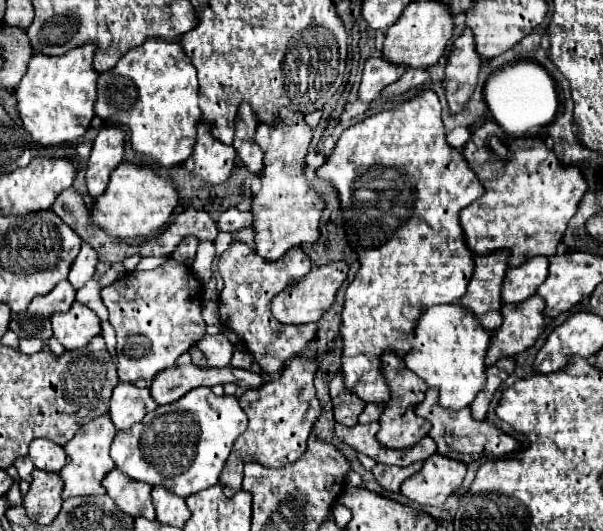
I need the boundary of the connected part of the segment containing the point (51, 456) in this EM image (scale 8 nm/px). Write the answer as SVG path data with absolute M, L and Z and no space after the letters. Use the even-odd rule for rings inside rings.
M36 438L30 444L30 460L34 462L36 468L48 470L48 472L60 472L64 464L68 462L68 456L62 446L46 440L46 438Z

